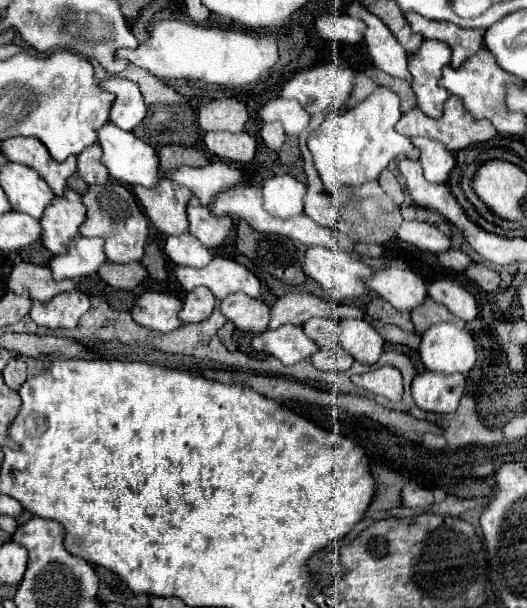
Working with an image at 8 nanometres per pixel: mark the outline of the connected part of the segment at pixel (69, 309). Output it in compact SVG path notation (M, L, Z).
M82 291L60 293L48 303L34 301L30 317L34 323L44 327L66 327L72 329L78 325L78 319L90 309L90 299Z

